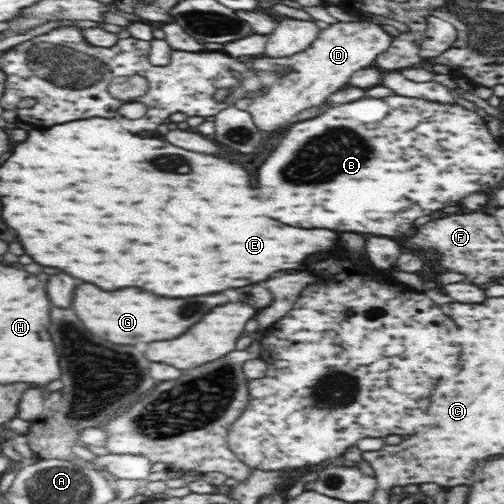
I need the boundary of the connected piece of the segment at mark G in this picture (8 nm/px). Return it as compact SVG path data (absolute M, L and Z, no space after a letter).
M80 284L74 290L72 300L72 308L76 316L82 320L82 324L88 328L88 332L112 344L128 344L128 346L134 346L138 342L148 344L154 340L170 340L172 336L180 336L180 332L186 332L192 324L196 324L196 320L200 320L200 316L204 316L204 312L208 312L208 308L214 308L216 304L226 304L226 296L212 294L212 296L192 296L184 300L164 300L140 288L122 288L114 292L104 292L94 284Z

